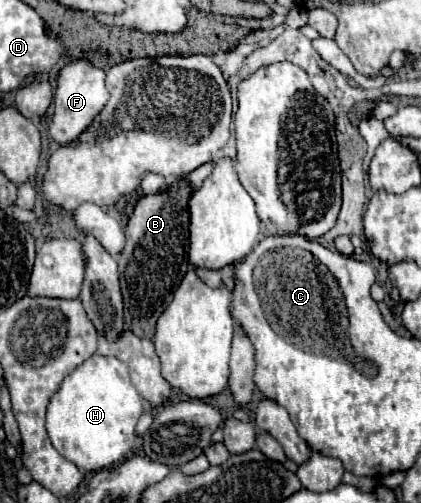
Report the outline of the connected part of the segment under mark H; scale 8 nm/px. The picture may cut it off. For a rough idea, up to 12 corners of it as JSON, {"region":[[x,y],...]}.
{"region":[[94,354],[50,396],[52,446],[78,468],[120,464],[142,398]]}

